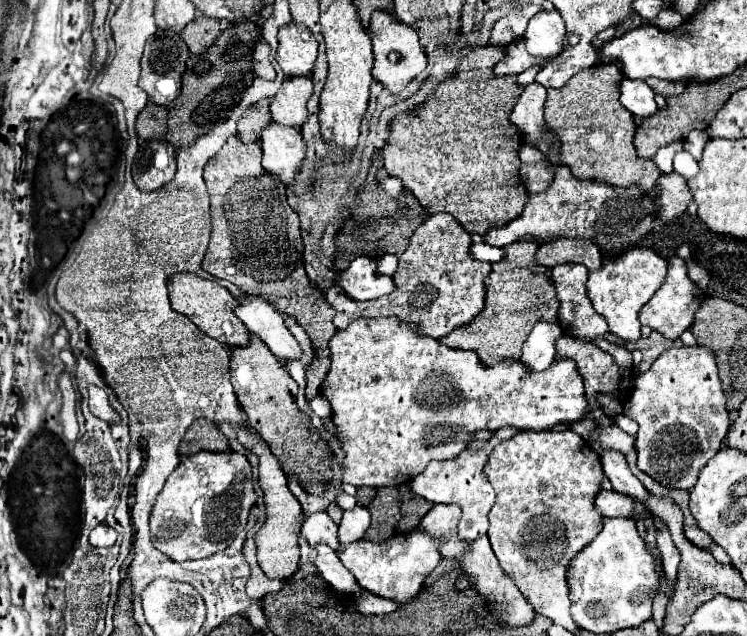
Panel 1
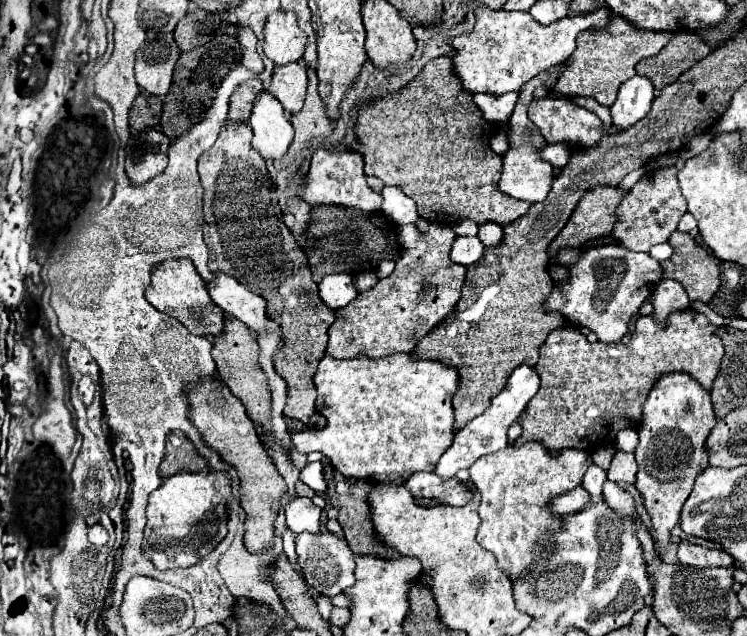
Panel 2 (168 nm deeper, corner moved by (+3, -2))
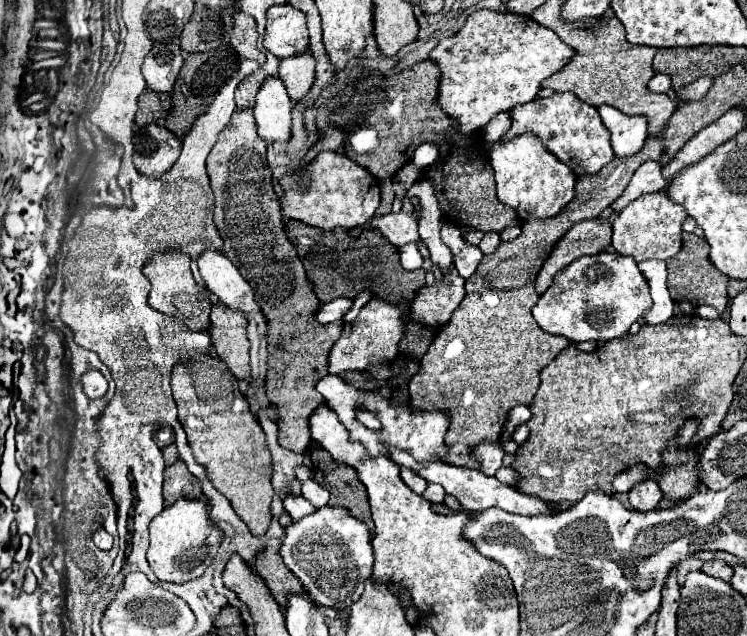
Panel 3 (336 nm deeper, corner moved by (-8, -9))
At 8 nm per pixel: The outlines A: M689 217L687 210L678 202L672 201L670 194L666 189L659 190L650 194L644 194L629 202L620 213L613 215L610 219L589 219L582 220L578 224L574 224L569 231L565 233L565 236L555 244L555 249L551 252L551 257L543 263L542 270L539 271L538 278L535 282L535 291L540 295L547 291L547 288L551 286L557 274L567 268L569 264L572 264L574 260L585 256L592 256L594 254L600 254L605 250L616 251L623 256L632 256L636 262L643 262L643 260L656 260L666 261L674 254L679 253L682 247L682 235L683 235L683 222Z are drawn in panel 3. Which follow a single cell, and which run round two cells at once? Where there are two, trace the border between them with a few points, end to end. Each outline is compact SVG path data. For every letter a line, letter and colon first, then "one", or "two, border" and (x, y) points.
A: two, border (611, 218), (612, 233), (611, 247)

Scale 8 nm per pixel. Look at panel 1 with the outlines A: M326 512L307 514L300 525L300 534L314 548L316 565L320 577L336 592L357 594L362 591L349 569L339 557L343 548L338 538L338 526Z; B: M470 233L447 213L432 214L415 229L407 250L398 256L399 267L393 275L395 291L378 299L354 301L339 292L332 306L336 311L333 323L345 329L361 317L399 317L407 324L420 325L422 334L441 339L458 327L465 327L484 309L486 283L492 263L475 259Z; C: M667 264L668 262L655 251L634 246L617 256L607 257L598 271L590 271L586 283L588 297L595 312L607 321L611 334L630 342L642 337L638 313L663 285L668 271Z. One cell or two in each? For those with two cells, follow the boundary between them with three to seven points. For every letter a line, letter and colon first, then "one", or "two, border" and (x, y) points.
A: two, border (314, 548), (318, 544), (324, 543), (339, 552)
B: one
C: one

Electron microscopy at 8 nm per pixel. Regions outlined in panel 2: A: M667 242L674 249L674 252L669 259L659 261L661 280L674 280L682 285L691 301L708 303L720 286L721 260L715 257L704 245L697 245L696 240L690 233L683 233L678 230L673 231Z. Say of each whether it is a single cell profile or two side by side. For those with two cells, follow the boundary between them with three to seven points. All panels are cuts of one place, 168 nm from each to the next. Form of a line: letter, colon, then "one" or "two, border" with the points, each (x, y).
A: one

